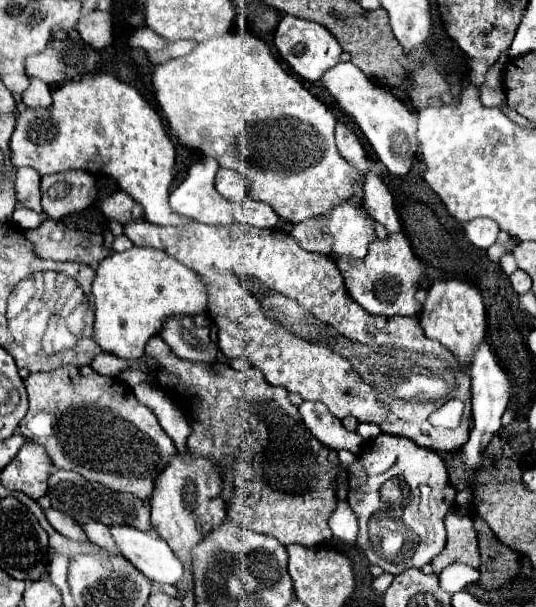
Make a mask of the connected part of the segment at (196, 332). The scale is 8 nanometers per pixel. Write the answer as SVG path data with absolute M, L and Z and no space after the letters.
M172 317L164 323L160 337L168 343L172 353L184 361L216 365L218 347L210 339L208 327L196 327L192 317Z

